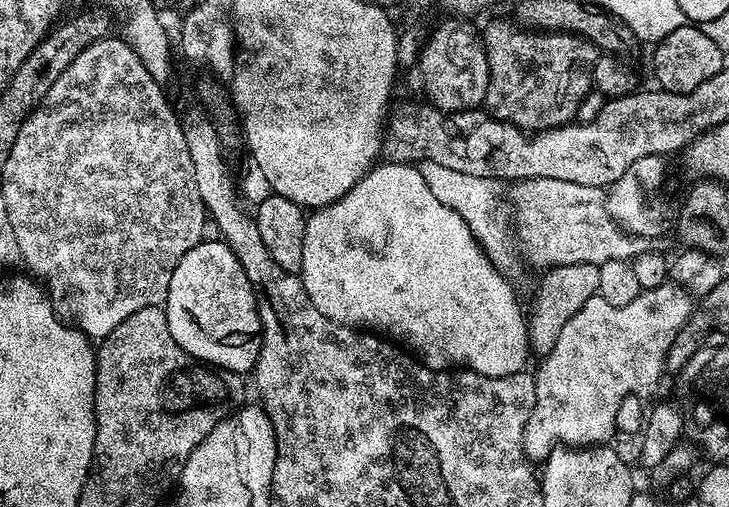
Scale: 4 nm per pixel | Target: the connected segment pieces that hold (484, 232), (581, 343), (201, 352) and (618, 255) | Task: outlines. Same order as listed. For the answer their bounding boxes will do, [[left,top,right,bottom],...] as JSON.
[[418,160,518,274],[524,282,693,462],[162,238,262,374],[512,176,650,266]]

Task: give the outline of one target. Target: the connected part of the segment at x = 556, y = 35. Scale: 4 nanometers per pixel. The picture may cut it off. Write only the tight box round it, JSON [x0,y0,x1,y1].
[482,20,596,130]

